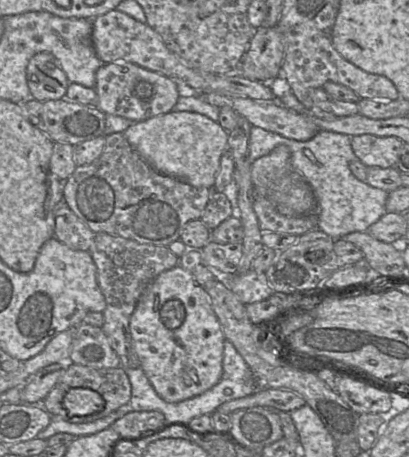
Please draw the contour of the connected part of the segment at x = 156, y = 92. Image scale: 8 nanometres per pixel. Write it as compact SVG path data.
M131 62L104 63L96 72L97 107L106 115L116 115L134 122L173 110L183 87L175 80Z

